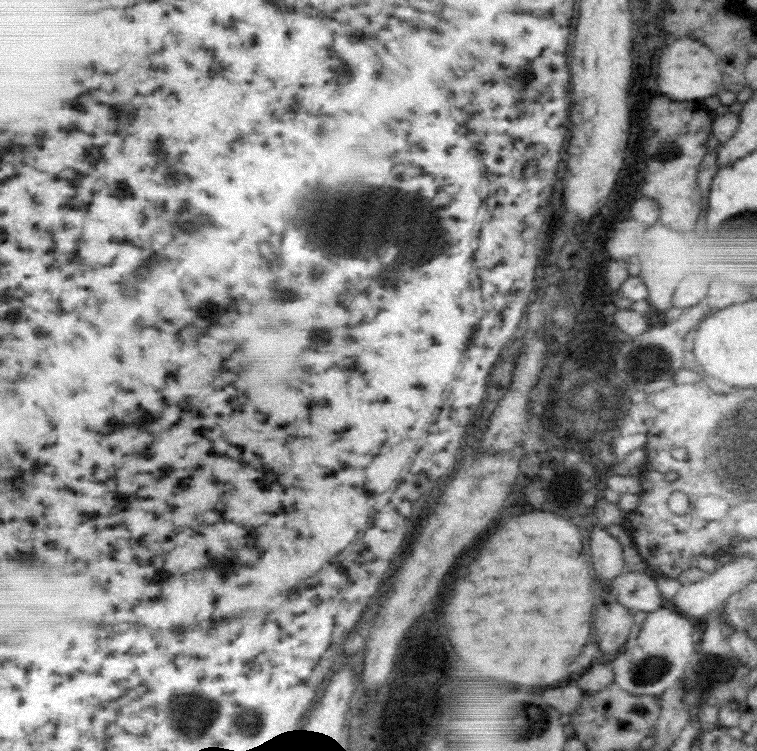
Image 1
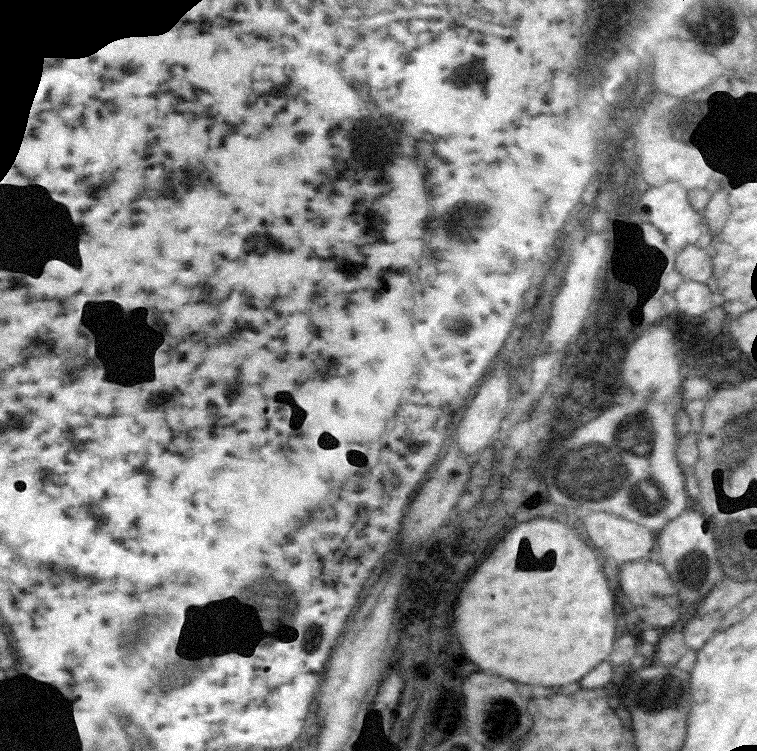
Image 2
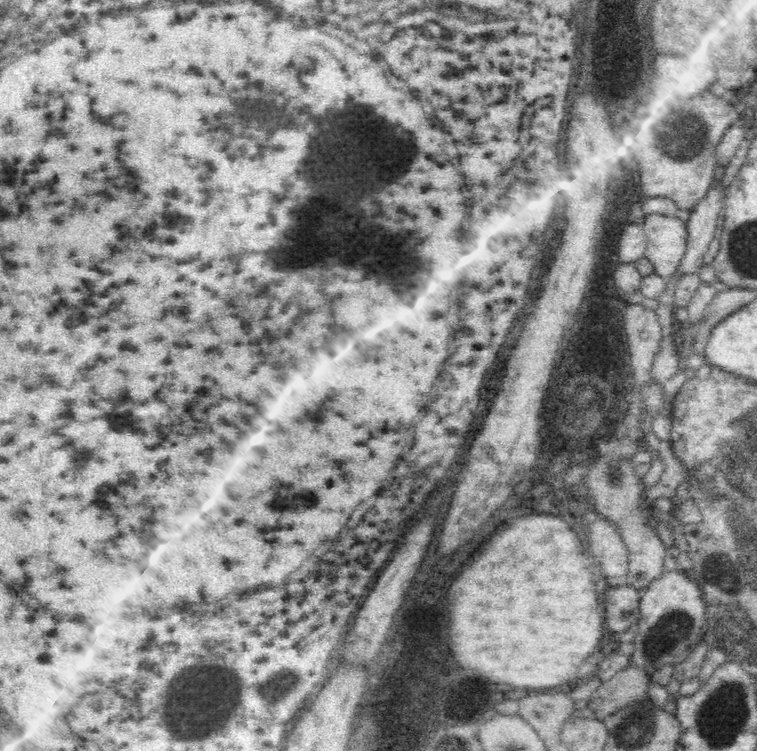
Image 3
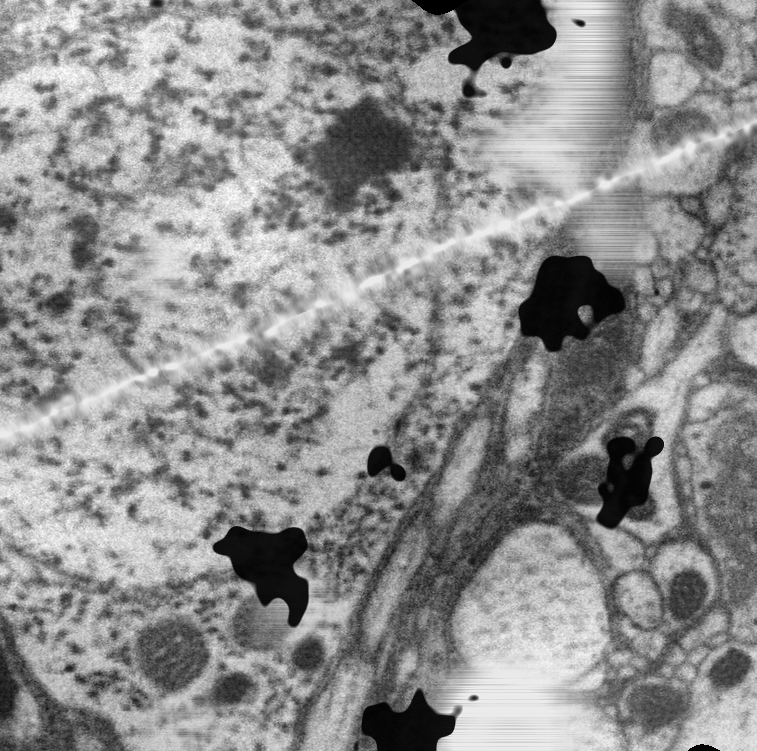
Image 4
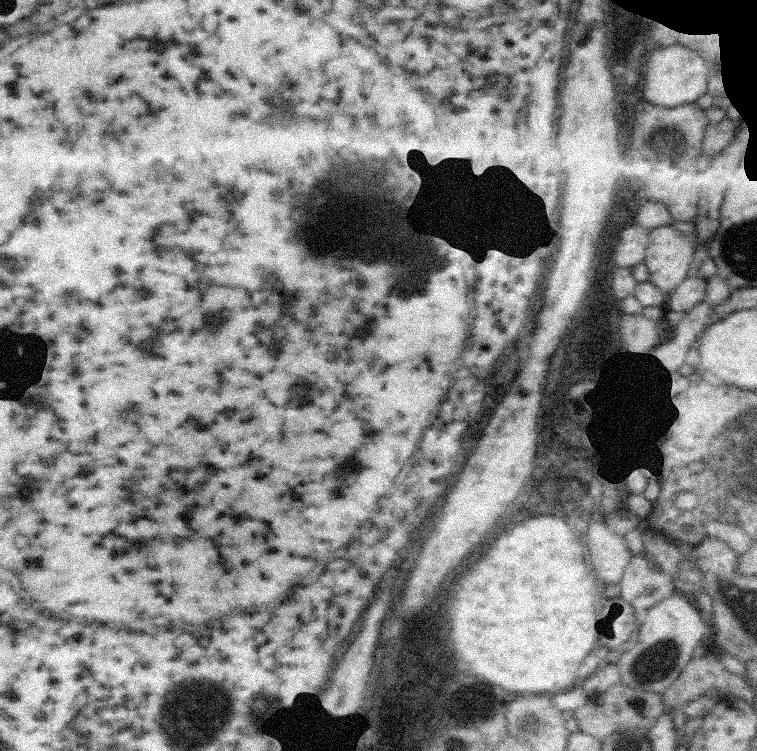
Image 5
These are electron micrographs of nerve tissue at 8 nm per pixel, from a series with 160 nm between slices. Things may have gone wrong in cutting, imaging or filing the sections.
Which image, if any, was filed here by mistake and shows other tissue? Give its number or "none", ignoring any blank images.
none

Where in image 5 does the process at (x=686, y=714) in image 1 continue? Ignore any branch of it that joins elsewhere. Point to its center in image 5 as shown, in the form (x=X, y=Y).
(x=701, y=674)

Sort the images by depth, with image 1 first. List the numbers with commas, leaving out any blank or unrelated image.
1, 5, 3, 4, 2

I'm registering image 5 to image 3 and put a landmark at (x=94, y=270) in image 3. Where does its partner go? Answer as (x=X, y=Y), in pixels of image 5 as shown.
(x=105, y=265)

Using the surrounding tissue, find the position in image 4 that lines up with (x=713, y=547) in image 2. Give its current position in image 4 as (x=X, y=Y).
(x=714, y=551)

